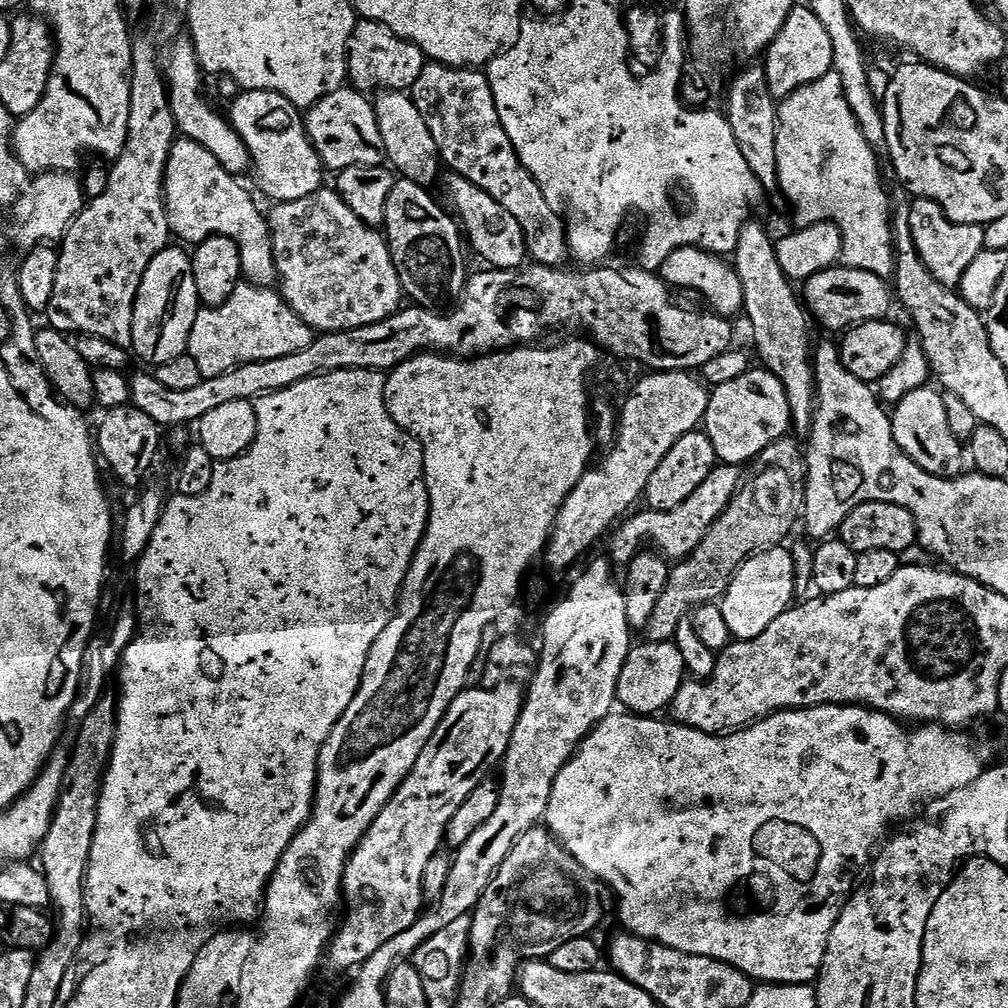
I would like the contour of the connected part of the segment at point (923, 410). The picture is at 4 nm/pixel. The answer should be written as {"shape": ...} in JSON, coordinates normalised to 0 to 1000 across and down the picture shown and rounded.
{"shape":[[[918,383],[899,391],[899,395],[888,402],[884,415],[891,442],[915,466],[919,466],[924,472],[938,474],[947,474],[957,467],[957,445],[954,438],[942,427],[937,393],[928,384]]]}

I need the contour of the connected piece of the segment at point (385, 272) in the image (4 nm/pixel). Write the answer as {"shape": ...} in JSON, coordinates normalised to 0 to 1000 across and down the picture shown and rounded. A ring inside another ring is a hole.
{"shape":[[[318,185],[304,196],[273,203],[264,217],[270,227],[270,251],[274,261],[276,289],[286,303],[304,319],[311,330],[342,329],[367,323],[387,315],[399,305],[401,285],[397,282],[389,250],[380,229],[361,222],[329,185]]]}

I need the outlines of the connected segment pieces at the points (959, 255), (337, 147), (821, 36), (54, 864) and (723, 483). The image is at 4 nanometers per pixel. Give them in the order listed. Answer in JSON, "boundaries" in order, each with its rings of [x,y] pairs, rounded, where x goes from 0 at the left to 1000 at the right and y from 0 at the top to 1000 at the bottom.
{"boundaries":[[[[909,196],[904,203],[903,228],[915,260],[931,280],[941,284],[951,283],[958,268],[962,268],[962,260],[966,260],[966,256],[977,249],[976,226],[971,222],[946,220],[926,198]]],[[[348,85],[336,87],[305,108],[302,124],[308,141],[322,168],[337,172],[347,165],[378,165],[382,162],[379,129],[375,129],[373,104]]],[[[792,6],[787,10],[784,18],[780,20],[780,26],[772,34],[772,38],[762,47],[760,61],[756,65],[758,75],[762,78],[766,97],[771,101],[782,98],[793,87],[812,81],[820,71],[825,70],[827,50],[823,42],[823,34],[819,32],[819,26],[812,22],[805,7]]],[[[105,687],[94,698],[93,704],[79,716],[75,740],[72,740],[68,749],[59,798],[52,810],[50,823],[40,840],[40,861],[47,875],[49,894],[54,901],[56,899],[63,915],[63,925],[67,929],[78,930],[79,916],[82,913],[84,916],[85,913],[85,874],[89,841],[96,821],[99,779],[102,777],[102,768],[111,747],[111,738],[115,735],[116,709],[116,691]]],[[[714,460],[706,465],[700,478],[696,478],[696,482],[692,482],[692,486],[688,486],[688,490],[685,490],[685,494],[681,494],[681,498],[677,498],[677,502],[669,502],[669,506],[664,508],[638,506],[639,508],[632,507],[630,510],[624,511],[606,529],[606,532],[608,531],[608,553],[606,552],[606,555],[612,561],[614,561],[613,559],[616,562],[624,561],[637,548],[635,540],[648,540],[646,543],[655,552],[667,558],[674,558],[682,554],[690,545],[692,538],[696,538],[700,526],[718,509],[722,499],[729,494],[732,481],[736,476],[734,468],[735,465],[729,460]]]]}

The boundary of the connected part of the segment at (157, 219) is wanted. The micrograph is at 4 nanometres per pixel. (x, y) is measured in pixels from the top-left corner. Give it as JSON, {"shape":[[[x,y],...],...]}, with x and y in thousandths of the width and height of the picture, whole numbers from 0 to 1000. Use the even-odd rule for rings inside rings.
{"shape":[[[163,20],[159,24],[159,28],[155,28],[152,32],[147,32],[144,36],[136,35],[131,41],[131,80],[129,81],[129,117],[127,118],[127,136],[125,137],[125,145],[121,149],[121,153],[110,164],[107,172],[107,184],[100,194],[92,194],[86,199],[85,204],[71,219],[67,225],[67,231],[63,233],[62,241],[58,246],[56,256],[56,275],[54,276],[54,284],[50,287],[52,294],[48,298],[48,317],[47,320],[55,325],[57,329],[64,331],[78,331],[80,333],[96,333],[104,336],[105,339],[112,340],[113,343],[123,346],[130,346],[131,324],[133,323],[133,300],[137,296],[137,284],[141,284],[141,276],[145,272],[145,264],[149,264],[149,260],[154,254],[161,249],[162,246],[168,245],[169,239],[172,237],[171,225],[167,219],[167,210],[163,207],[163,170],[167,164],[169,157],[169,149],[175,144],[177,138],[177,128],[175,126],[175,118],[171,112],[169,105],[169,97],[167,96],[167,80],[165,78],[165,67],[161,63],[161,52],[159,56],[159,47],[166,45],[169,40],[167,32],[174,33],[176,31],[173,21]]]}

